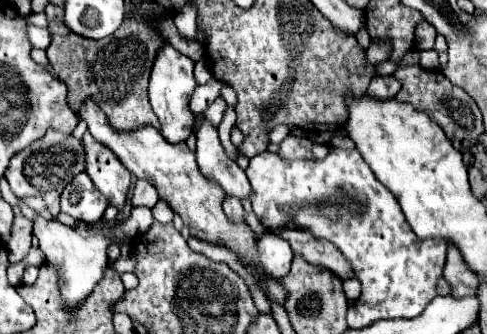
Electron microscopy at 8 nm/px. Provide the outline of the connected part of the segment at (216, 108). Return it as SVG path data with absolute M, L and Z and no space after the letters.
M218 97L218 99L210 105L210 109L206 109L206 121L214 123L214 127L218 127L220 121L222 121L222 117L224 117L224 111L226 111L226 101L224 101L222 97Z

